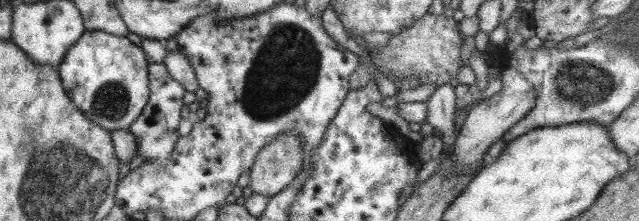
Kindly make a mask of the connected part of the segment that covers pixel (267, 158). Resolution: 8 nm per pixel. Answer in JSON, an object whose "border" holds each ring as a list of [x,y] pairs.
{"border":[[[283,133],[259,150],[248,170],[251,192],[270,198],[281,193],[302,168],[302,140],[293,133]]]}

